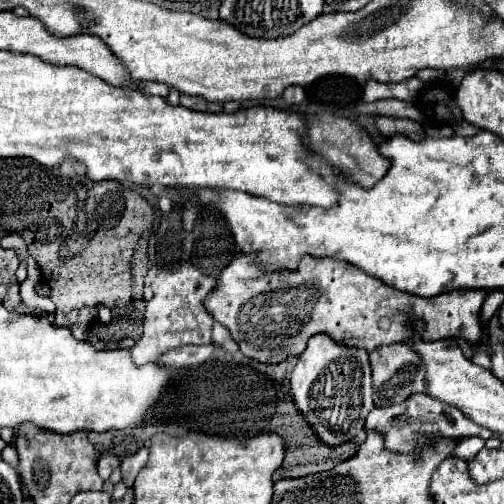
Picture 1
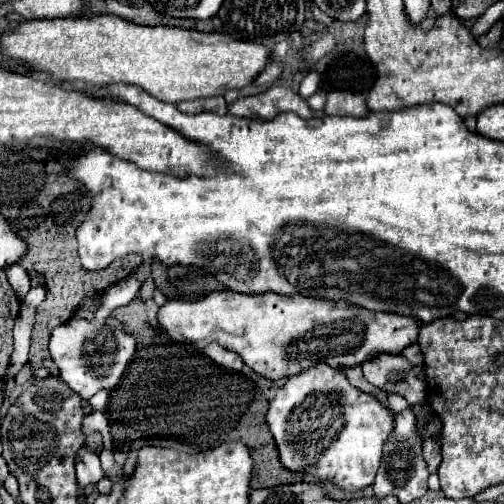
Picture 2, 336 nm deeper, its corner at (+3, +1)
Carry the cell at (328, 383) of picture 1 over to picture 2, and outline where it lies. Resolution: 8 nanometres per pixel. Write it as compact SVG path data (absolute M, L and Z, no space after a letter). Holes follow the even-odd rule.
M318 364L286 380L270 402L266 424L286 470L332 482L344 492L356 492L374 482L394 416L376 396L354 388L338 368Z

